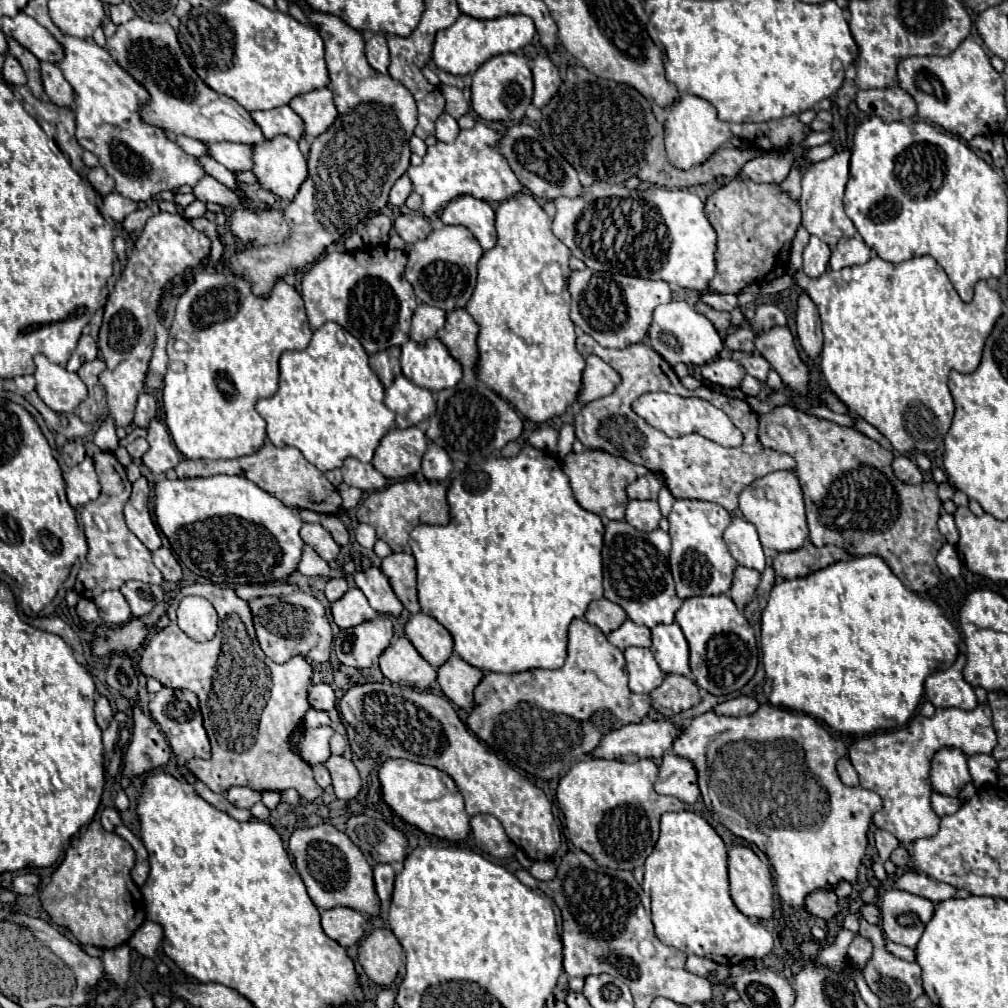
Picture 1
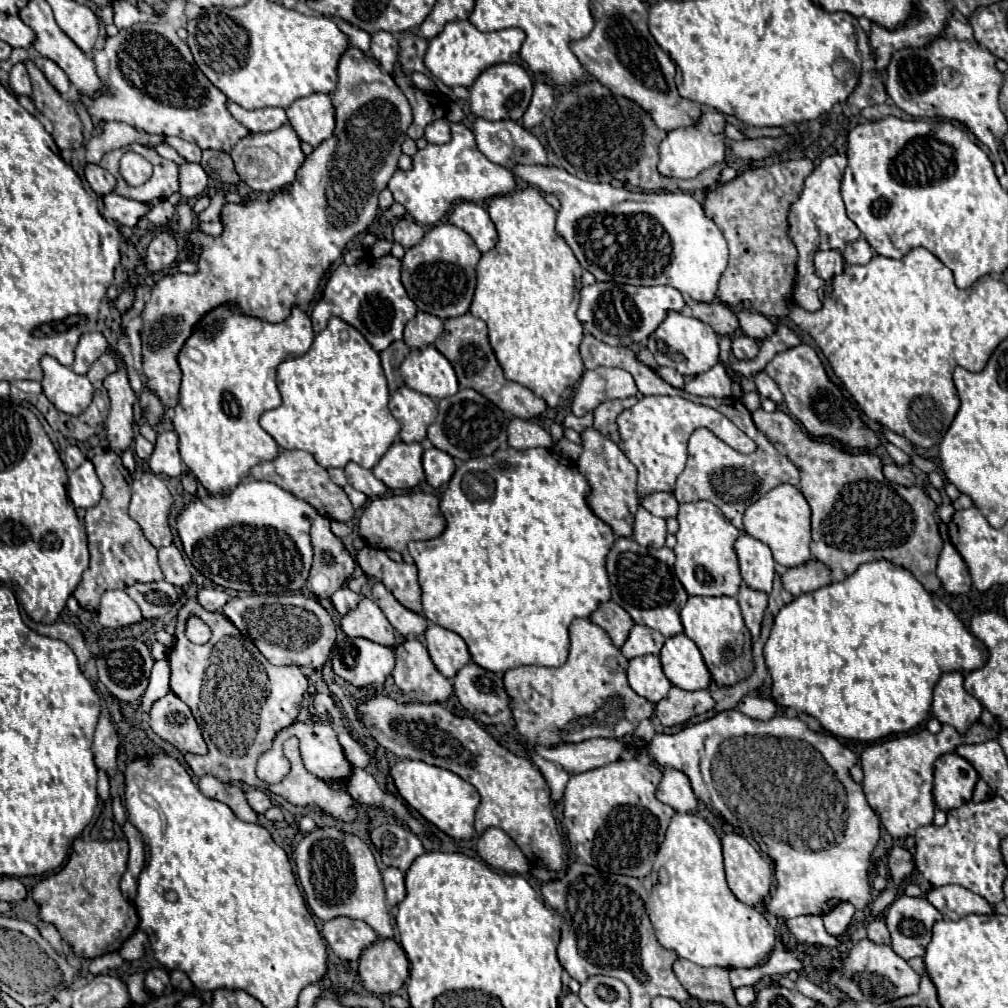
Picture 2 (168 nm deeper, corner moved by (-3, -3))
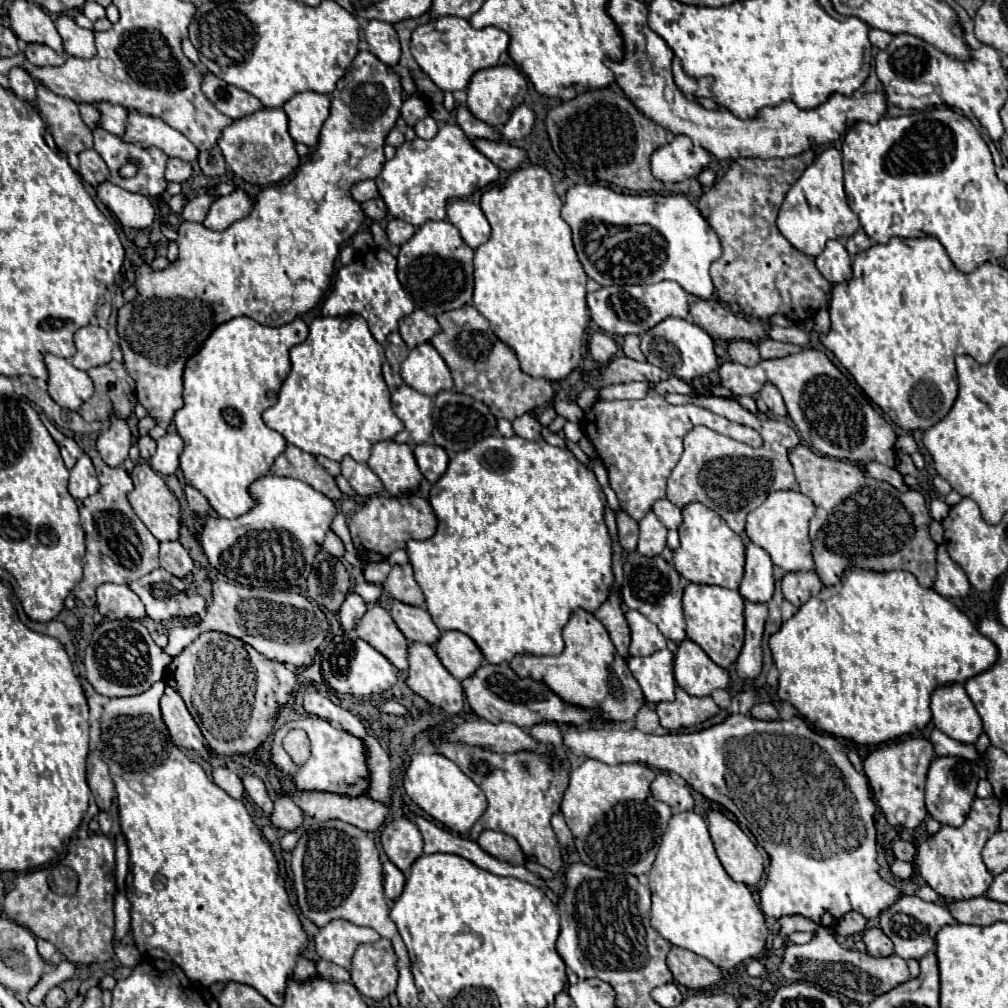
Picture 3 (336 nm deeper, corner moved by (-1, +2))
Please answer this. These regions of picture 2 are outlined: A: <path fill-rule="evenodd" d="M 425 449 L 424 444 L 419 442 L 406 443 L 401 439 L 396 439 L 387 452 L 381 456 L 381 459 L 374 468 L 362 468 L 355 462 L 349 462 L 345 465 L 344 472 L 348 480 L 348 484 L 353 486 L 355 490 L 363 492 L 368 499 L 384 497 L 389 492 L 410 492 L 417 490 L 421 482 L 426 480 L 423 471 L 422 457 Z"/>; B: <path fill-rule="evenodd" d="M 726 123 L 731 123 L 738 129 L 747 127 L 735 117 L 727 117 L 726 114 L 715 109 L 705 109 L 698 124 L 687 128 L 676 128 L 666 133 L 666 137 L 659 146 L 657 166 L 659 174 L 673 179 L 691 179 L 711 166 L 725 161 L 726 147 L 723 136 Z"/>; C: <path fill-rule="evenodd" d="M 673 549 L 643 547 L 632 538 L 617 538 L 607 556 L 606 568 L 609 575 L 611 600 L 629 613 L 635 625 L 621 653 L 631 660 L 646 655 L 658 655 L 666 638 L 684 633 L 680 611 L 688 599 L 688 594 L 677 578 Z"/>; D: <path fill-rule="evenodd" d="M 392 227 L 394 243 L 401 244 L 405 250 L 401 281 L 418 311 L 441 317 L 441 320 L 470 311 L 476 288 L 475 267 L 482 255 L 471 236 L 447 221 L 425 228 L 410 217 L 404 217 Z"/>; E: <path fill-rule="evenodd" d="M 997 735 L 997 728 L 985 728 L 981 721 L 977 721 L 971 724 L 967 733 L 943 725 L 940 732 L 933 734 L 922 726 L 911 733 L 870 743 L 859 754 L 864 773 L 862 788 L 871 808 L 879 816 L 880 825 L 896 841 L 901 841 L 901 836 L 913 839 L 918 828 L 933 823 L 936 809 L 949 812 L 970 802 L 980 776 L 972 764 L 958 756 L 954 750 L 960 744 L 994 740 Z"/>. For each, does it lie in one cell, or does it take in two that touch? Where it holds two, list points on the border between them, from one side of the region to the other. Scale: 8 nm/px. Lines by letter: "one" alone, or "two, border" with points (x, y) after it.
A: two, border (372, 469), (372, 473), (390, 490)
B: one
C: two, border (635, 624), (648, 625), (665, 638)
D: two, border (426, 228), (420, 240), (405, 251)
E: two, border (954, 751), (943, 753), (933, 763), (931, 791), (936, 808)

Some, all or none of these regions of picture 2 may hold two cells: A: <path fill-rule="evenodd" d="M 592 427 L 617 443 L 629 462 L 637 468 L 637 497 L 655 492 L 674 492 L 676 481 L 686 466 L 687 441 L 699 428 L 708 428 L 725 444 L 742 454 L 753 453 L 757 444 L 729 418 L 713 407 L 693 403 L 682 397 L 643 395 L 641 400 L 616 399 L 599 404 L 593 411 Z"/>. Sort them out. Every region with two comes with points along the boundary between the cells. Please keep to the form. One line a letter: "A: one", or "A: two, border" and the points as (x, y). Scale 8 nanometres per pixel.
A: two, border (633, 402), (615, 419), (618, 434), (617, 443)

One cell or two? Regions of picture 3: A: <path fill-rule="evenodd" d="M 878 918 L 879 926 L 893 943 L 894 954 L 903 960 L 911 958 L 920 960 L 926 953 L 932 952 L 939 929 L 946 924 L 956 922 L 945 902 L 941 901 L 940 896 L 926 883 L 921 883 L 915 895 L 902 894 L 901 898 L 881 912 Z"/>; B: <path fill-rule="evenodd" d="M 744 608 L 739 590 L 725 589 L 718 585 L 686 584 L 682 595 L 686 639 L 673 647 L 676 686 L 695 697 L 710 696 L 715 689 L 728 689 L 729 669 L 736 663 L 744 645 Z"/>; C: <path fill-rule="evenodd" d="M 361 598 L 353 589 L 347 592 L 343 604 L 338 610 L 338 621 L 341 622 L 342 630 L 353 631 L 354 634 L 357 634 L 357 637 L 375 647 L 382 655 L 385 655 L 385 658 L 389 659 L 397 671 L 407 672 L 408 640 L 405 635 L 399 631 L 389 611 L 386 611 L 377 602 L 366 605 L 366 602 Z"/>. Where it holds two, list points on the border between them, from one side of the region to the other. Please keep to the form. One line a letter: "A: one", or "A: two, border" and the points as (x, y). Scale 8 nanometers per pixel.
A: two, border (914, 895), (927, 901), (940, 901)
B: two, border (686, 638), (690, 638), (718, 666), (728, 669)
C: two, border (366, 605), (364, 613), (354, 624), (353, 630)

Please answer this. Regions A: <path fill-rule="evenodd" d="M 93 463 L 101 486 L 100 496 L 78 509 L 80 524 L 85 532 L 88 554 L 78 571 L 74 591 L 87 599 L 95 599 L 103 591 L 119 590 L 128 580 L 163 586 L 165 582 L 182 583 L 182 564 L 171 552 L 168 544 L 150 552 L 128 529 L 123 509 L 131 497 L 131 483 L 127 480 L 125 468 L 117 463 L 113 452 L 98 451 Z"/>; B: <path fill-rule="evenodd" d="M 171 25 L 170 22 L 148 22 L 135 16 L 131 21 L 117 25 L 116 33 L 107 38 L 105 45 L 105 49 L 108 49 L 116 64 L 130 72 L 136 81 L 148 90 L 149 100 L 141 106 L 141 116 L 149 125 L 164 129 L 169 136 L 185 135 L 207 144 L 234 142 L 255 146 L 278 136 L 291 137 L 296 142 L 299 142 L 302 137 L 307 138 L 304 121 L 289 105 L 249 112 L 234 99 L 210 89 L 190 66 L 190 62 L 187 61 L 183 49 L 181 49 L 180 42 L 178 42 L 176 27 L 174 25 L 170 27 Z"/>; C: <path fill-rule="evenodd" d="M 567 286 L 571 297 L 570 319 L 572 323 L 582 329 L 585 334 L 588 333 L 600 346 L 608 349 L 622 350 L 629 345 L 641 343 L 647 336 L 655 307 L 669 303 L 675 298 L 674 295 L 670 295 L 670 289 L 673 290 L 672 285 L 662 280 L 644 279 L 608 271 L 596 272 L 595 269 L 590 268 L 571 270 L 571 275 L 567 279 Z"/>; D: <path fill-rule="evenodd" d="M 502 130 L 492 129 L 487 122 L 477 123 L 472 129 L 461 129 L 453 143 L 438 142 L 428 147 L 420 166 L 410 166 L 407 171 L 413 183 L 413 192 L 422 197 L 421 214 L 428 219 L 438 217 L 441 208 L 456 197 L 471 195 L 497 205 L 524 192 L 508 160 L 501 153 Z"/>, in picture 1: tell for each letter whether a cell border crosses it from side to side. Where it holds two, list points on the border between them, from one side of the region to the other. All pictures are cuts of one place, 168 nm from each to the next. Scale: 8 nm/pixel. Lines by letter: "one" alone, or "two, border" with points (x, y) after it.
A: two, border (152, 552), (152, 562), (165, 581)
B: two, border (251, 112), (251, 118), (266, 139)
C: one
D: one

